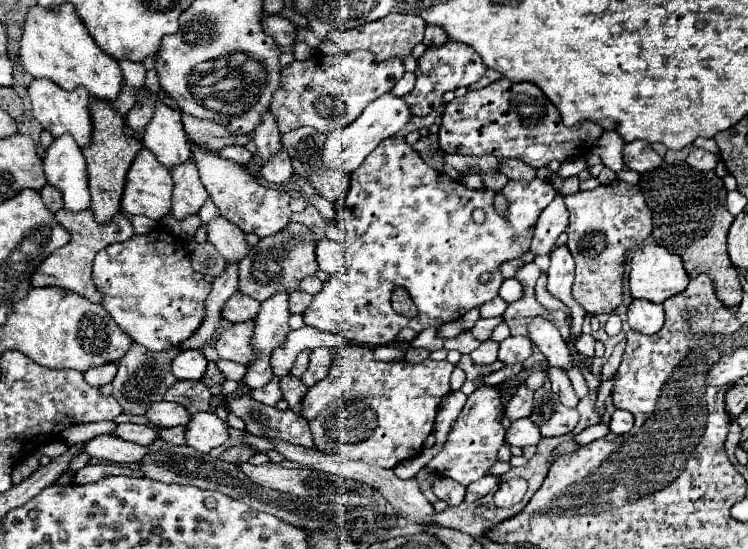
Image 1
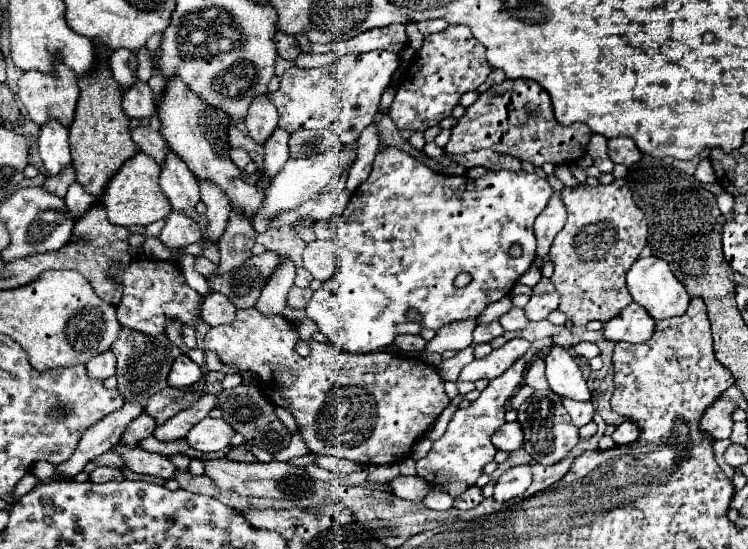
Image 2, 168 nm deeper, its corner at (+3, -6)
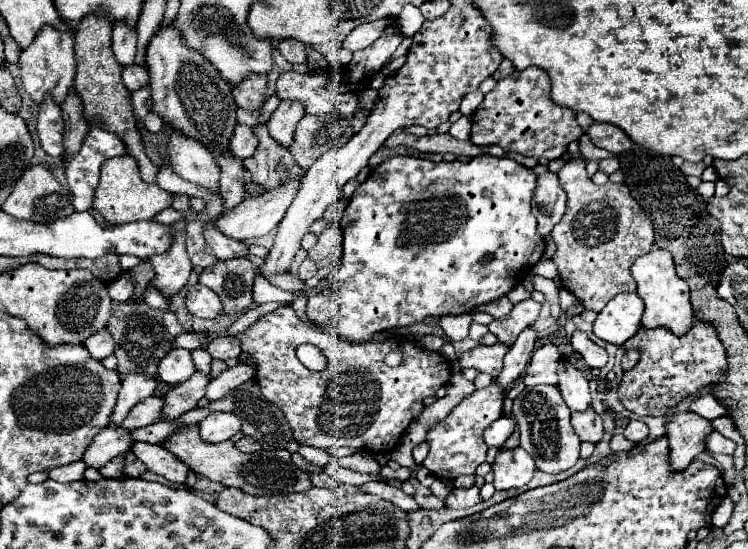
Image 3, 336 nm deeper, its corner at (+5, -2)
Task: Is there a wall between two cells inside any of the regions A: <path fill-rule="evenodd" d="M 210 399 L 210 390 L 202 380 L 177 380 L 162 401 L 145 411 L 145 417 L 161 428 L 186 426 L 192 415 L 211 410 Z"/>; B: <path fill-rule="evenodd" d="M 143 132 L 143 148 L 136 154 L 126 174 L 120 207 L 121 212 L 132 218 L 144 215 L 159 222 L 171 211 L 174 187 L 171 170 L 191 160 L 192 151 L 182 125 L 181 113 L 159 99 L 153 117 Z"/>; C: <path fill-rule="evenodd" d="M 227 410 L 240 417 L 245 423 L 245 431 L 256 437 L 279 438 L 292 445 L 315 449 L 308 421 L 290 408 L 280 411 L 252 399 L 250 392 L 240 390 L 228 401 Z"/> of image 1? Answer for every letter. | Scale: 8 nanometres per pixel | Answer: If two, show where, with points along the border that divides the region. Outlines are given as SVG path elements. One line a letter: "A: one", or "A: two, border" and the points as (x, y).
A: two, border (163, 400), (181, 404), (192, 414)
B: two, border (143, 148), (147, 148), (160, 163), (170, 170)
C: one

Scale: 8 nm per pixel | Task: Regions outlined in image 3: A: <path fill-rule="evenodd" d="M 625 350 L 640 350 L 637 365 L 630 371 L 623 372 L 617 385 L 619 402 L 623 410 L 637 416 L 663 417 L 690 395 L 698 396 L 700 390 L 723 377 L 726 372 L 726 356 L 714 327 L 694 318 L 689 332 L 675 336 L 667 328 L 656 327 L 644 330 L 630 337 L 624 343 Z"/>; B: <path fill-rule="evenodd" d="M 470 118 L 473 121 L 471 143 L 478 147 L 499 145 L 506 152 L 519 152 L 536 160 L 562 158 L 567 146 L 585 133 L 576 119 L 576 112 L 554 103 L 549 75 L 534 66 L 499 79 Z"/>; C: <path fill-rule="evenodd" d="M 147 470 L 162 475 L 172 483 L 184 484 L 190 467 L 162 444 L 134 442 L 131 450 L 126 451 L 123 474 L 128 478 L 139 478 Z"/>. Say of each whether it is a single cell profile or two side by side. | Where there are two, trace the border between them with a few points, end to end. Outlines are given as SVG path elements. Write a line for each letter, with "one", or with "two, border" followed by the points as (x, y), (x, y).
A: one
B: one
C: two, border (130, 451), (140, 460), (148, 469)

